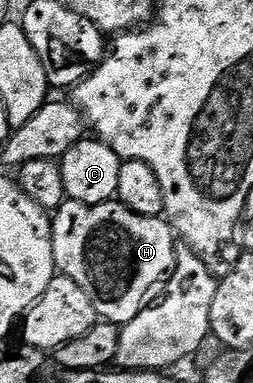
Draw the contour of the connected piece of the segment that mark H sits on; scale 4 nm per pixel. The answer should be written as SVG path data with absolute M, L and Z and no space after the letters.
M66 202L57 209L56 212L52 213L51 223L53 226L53 267L60 275L71 278L71 282L75 282L75 286L79 286L79 290L83 290L83 294L91 300L91 306L97 312L98 317L104 323L115 324L118 326L124 326L130 324L141 309L146 307L149 295L153 291L160 289L162 286L169 283L169 275L175 270L177 265L177 250L178 245L175 243L175 233L172 228L169 227L168 223L161 216L139 216L134 212L126 208L124 204L120 202L110 202L108 204L97 204L94 208L88 208L86 204L75 204L72 202Z

